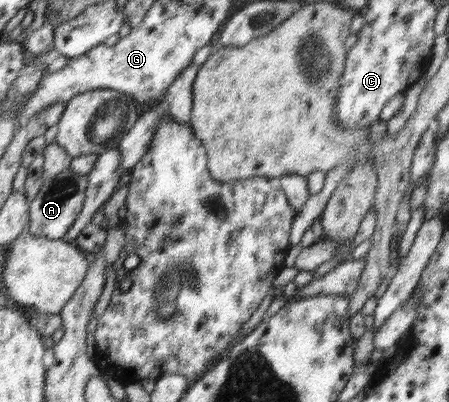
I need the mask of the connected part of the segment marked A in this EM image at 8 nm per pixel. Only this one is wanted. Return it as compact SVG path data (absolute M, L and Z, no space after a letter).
M70 168L61 171L61 174L55 177L44 178L38 194L29 201L29 219L26 231L39 237L62 239L80 216L87 186L88 177L74 173Z

